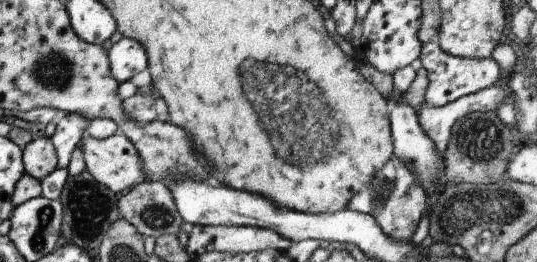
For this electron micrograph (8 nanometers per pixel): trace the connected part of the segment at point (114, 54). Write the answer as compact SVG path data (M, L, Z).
M123 37L110 48L108 54L110 74L120 84L147 68L147 52L140 41Z

